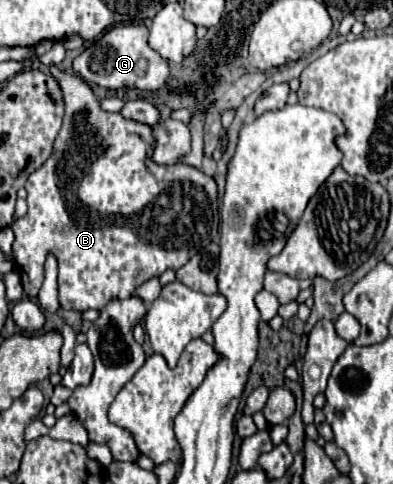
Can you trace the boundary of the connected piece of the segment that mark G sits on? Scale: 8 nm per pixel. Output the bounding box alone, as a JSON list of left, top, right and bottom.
[74,24,170,92]

